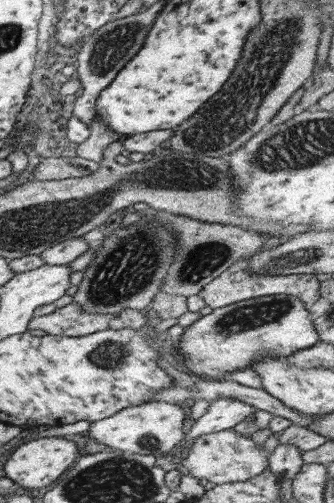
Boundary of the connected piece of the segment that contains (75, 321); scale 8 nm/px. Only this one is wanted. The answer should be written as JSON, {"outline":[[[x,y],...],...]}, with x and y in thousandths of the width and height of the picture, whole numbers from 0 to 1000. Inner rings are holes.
{"outline":[[[228,602],[192,606],[147,626],[96,632],[84,654],[114,654],[144,666],[228,670],[323,652],[335,626],[263,626],[246,622]]]}

